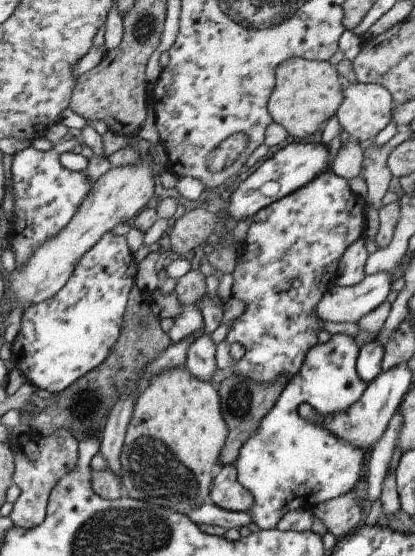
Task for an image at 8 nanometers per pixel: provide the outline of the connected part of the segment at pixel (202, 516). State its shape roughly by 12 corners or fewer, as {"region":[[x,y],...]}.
{"region":[[211,502],[186,516],[194,523],[229,528],[248,526],[250,513],[230,512]]}

